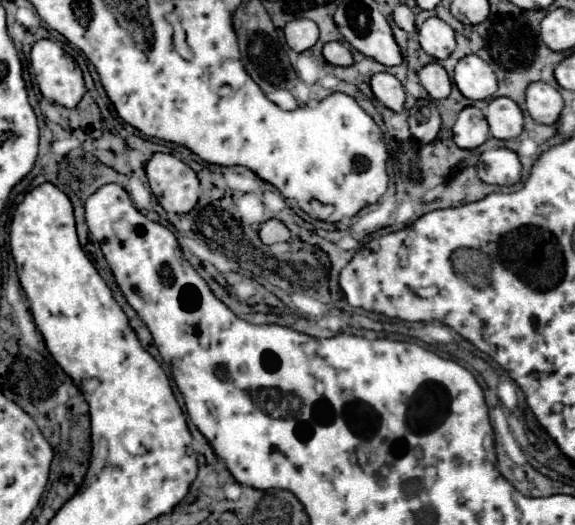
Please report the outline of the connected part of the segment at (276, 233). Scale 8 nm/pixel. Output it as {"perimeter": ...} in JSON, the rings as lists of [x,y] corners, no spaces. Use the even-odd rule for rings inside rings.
{"perimeter":[[[266,220],[260,226],[260,240],[264,244],[278,244],[278,242],[288,242],[290,230],[280,222],[280,220]]]}

